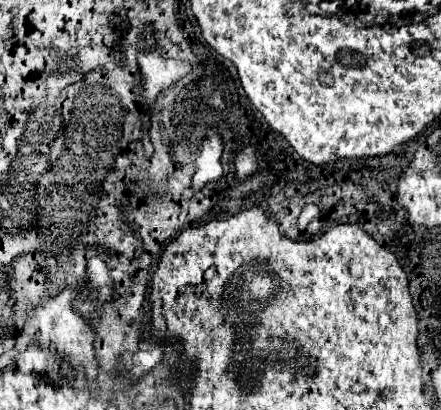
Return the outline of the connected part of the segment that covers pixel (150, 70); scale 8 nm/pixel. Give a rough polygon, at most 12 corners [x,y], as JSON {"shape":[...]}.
{"shape":[[160,48],[140,52],[142,104],[190,72],[188,62],[160,56]]}

